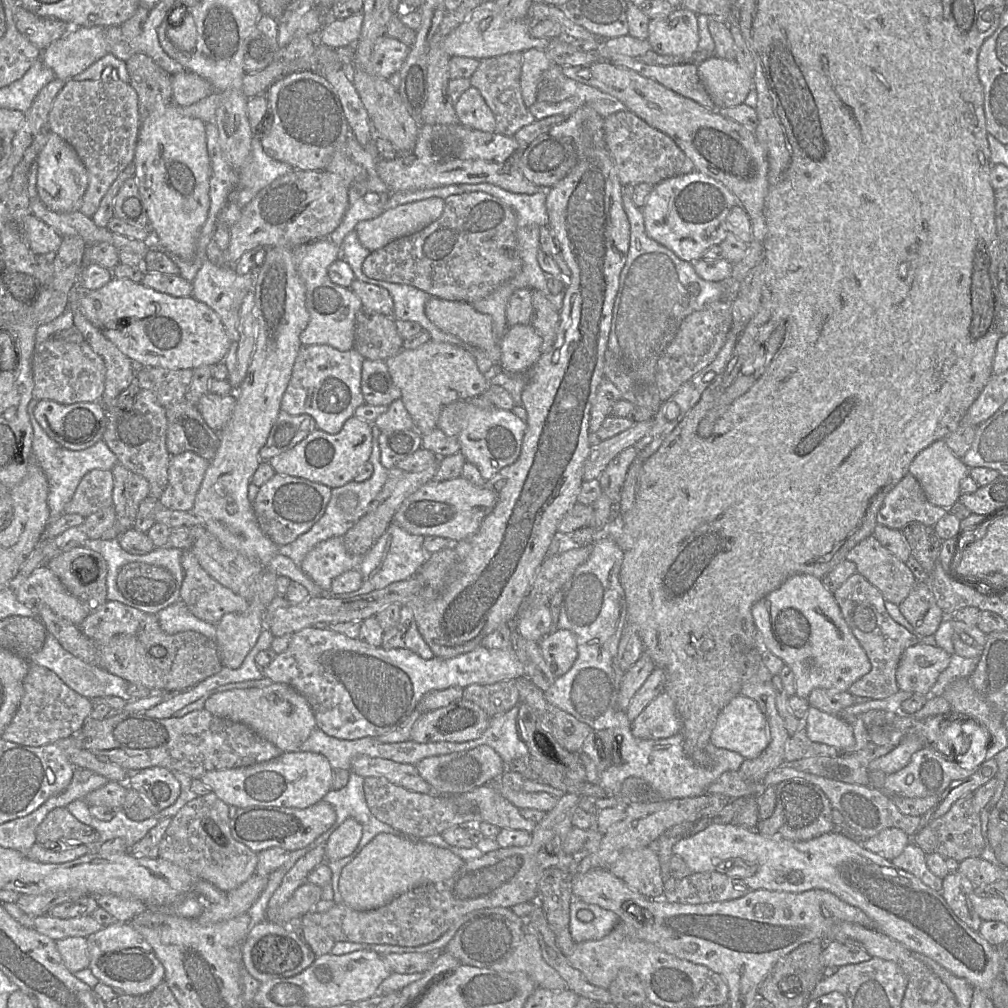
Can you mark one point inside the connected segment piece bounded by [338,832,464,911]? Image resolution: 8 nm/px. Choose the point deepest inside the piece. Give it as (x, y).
(388, 866)

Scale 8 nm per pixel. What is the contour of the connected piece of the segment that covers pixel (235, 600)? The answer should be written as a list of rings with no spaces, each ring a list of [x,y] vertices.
[[[190,550],[181,557],[184,577],[180,600],[196,618],[216,625],[227,613],[243,613],[248,601],[212,578]]]

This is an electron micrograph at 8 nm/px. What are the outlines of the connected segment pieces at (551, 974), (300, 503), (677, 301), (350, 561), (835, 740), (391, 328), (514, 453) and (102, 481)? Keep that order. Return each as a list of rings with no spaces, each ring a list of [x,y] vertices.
[[[525,934],[512,954],[505,960],[493,963],[491,968],[504,972],[524,972],[538,988],[568,989],[565,980],[543,959],[538,938],[534,934]]]
[[[276,473],[259,487],[259,492],[252,503],[261,530],[278,546],[293,542],[324,515],[331,497],[331,490],[332,488],[325,484]]]
[[[623,186],[623,208],[630,224],[630,243],[614,301],[608,349],[620,356],[638,379],[655,384],[657,361],[676,335],[682,320],[708,303],[726,300],[726,283],[702,279],[695,272],[693,263],[680,259],[650,238],[645,230],[642,209],[624,193],[625,189]]]
[[[332,537],[316,544],[301,563],[302,571],[325,592],[330,593],[334,578],[340,574],[359,569],[364,555],[350,554],[343,537]]]
[[[810,706],[803,723],[807,737],[812,742],[826,744],[842,752],[853,751],[853,729],[839,715],[831,715]]]
[[[362,307],[356,314],[354,329],[354,349],[368,360],[386,360],[403,349],[404,339],[396,327],[393,317]]]
[[[467,405],[467,420],[457,436],[460,452],[467,462],[475,465],[485,481],[490,480],[504,467],[513,464],[519,457],[522,440],[527,424],[516,416],[512,410],[497,407],[479,408]]]
[[[94,469],[83,476],[77,489],[64,508],[66,514],[79,514],[84,518],[113,505],[113,473]]]

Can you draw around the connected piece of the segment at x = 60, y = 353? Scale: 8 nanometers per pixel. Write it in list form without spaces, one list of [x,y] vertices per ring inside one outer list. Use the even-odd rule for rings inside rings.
[[[53,338],[37,344],[32,358],[34,388],[32,396],[36,400],[50,400],[63,405],[78,402],[101,402],[106,378],[106,365],[84,340],[71,343]]]

